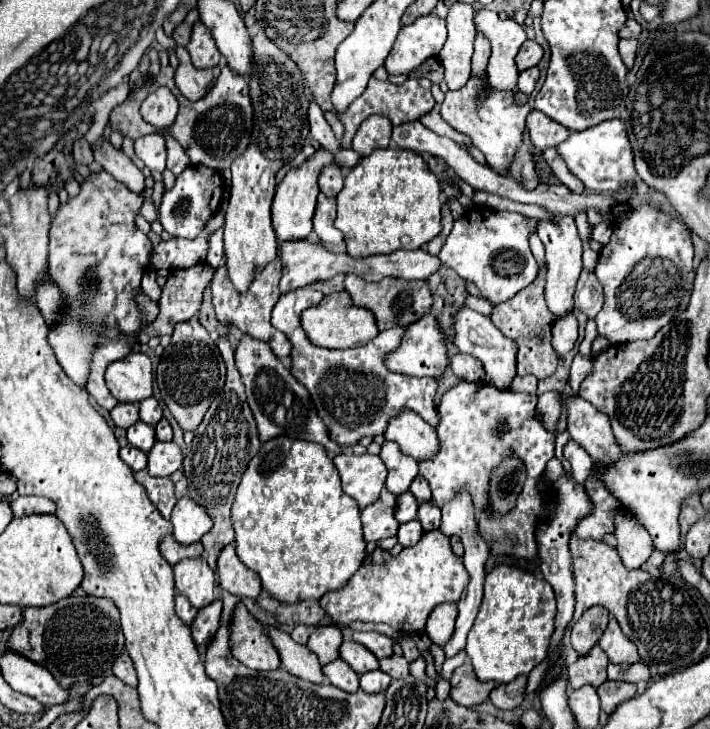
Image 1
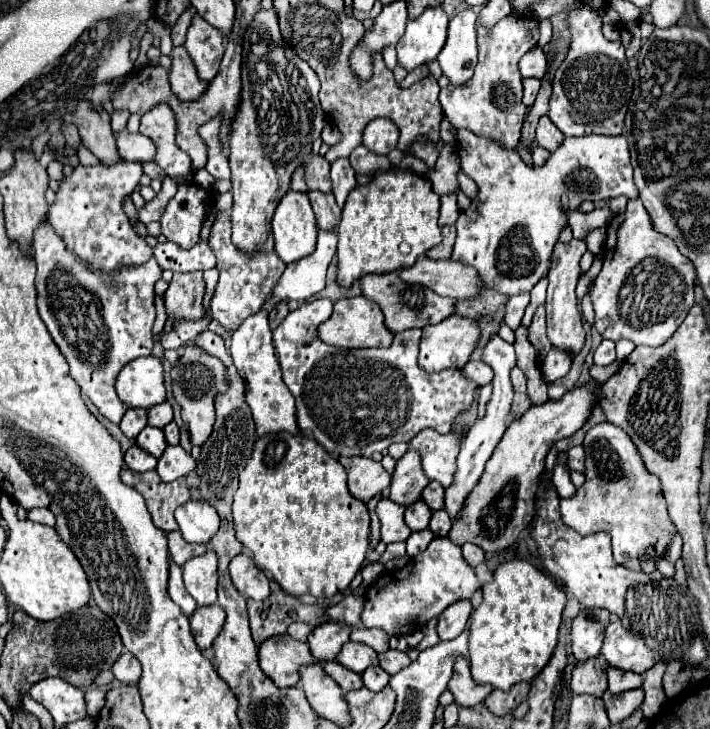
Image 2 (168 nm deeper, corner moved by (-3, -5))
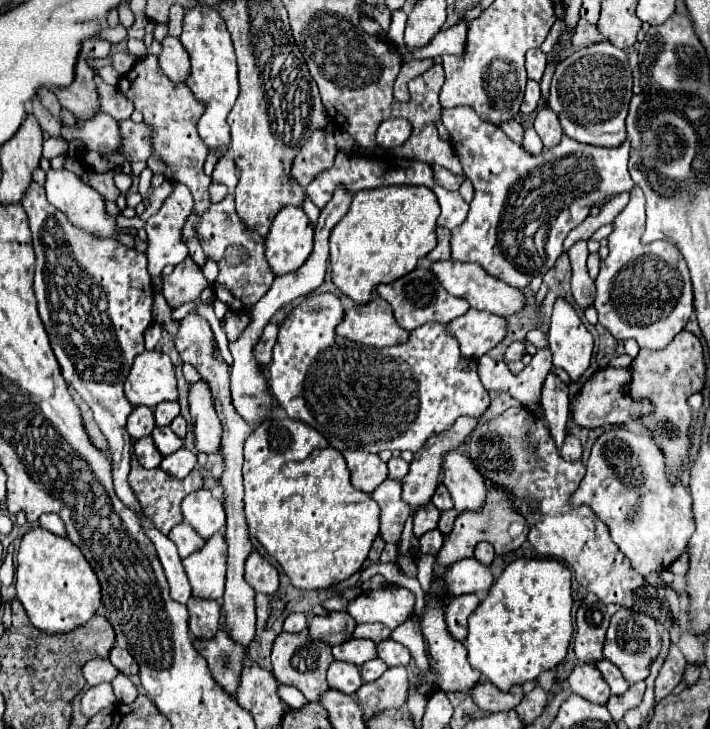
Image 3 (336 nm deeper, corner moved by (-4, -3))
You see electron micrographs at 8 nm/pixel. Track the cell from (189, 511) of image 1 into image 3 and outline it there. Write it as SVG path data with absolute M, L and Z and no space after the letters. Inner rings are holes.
M204 488L188 494L180 508L182 508L184 520L206 540L226 526L226 514L222 508L222 500L216 500Z

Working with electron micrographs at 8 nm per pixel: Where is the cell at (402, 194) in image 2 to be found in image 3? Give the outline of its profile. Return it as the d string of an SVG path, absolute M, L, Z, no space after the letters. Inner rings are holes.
M382 186L356 192L348 214L330 234L330 266L336 288L356 304L364 304L378 284L412 272L418 260L436 248L438 214L436 196L426 186Z

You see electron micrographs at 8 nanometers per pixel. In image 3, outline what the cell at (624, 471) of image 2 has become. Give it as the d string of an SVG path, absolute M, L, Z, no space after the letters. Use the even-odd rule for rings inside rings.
M614 428L602 432L594 442L590 458L586 462L586 476L570 498L570 506L586 504L610 528L614 544L632 562L632 568L642 576L668 568L682 554L684 546L694 534L690 492L680 484L672 486L666 480L664 466L666 464L662 450L648 434L634 434L626 428Z

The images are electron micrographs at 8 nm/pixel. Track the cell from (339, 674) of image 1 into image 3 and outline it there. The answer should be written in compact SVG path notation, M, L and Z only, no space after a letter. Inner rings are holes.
M332 662L328 668L328 686L336 688L344 694L354 694L364 684L360 676L360 668L348 662Z

